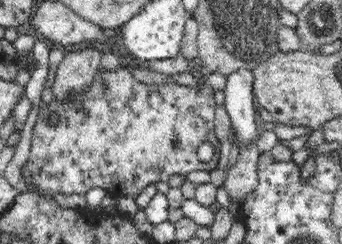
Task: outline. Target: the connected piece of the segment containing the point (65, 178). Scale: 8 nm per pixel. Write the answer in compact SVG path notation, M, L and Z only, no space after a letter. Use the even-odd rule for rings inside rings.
M100 66L92 80L90 86L86 86L82 92L78 92L76 96L68 96L64 101L58 101L55 97L49 102L49 104L42 104L41 115L35 122L35 128L32 132L31 138L31 154L26 160L25 166L21 169L21 181L25 182L27 185L32 185L33 189L31 192L36 192L40 197L44 199L55 200L56 195L71 195L71 194L85 194L91 188L102 188L105 190L108 198L120 196L129 196L134 200L142 192L143 188L146 188L148 184L156 182L167 181L172 175L186 176L194 170L207 170L213 171L216 169L216 164L218 164L218 158L220 156L220 141L216 139L215 132L215 112L216 112L216 102L214 101L214 91L205 83L201 89L191 88L184 85L178 85L175 82L172 84L164 83L161 85L146 84L135 79L133 76L133 67L119 66L115 71L107 70ZM78 99L80 104L76 104L74 107L73 102ZM204 142L210 142L213 147L213 156L208 162L200 160L198 157L198 147Z

